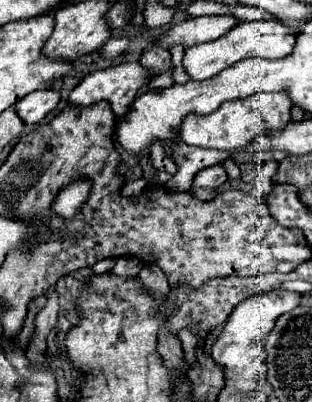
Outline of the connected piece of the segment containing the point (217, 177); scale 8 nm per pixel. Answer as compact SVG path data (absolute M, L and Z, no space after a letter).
M212 165L202 169L200 173L196 173L192 187L210 187L210 189L218 189L226 183L226 169L224 165Z

